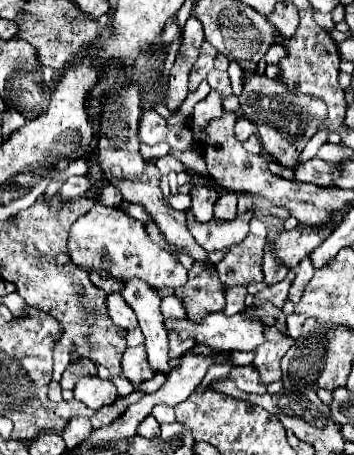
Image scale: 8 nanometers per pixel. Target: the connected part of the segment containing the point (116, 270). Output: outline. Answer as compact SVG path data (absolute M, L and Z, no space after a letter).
M95 204L85 216L81 216L73 224L69 232L67 248L69 248L69 256L73 264L77 264L79 268L87 272L103 270L121 280L135 276L149 284L153 284L153 278L157 278L155 282L161 282L161 280L165 282L167 262L177 262L175 256L171 256L169 252L165 252L151 240L151 236L145 232L143 222L131 218L121 208L107 208L101 204Z

